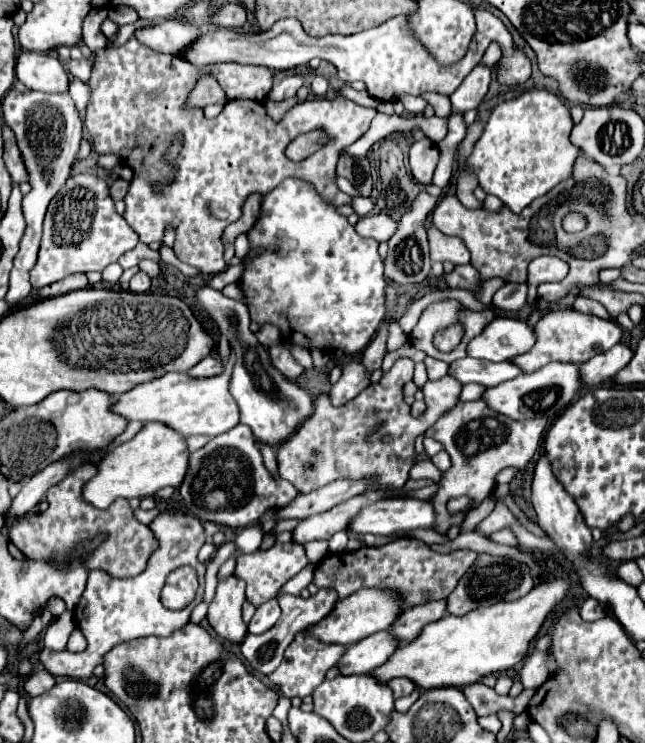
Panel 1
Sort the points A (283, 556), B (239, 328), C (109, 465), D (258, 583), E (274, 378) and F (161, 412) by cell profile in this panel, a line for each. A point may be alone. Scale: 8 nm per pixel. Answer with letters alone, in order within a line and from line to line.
A D
B E
C
F

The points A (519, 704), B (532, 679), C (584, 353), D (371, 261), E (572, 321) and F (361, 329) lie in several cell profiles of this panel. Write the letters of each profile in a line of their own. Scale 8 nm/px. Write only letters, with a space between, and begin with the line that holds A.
A
B
C E
D F

